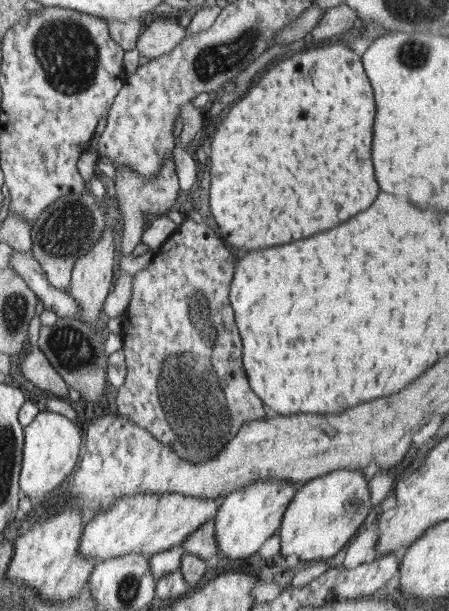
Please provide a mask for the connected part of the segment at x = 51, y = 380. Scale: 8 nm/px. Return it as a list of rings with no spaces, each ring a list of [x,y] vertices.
[[[34,347],[30,353],[22,355],[23,362],[19,364],[21,376],[45,392],[67,396],[69,387],[59,373],[57,373],[49,360],[38,347]]]

